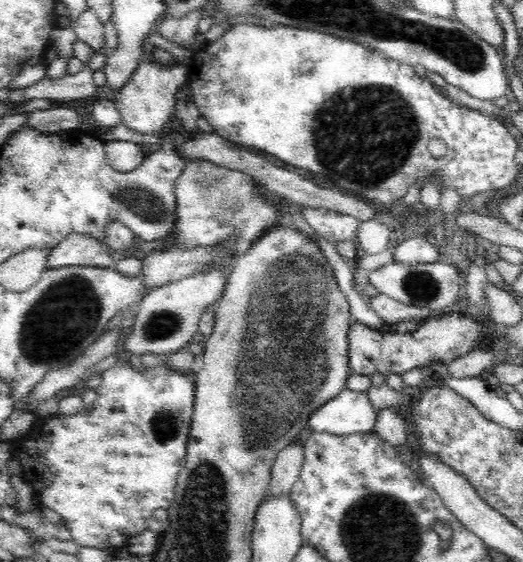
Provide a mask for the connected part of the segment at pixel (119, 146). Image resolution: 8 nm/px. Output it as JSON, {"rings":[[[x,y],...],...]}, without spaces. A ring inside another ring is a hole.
{"rings":[[[112,140],[104,145],[106,161],[119,172],[135,170],[146,158],[141,146],[135,142]]]}

